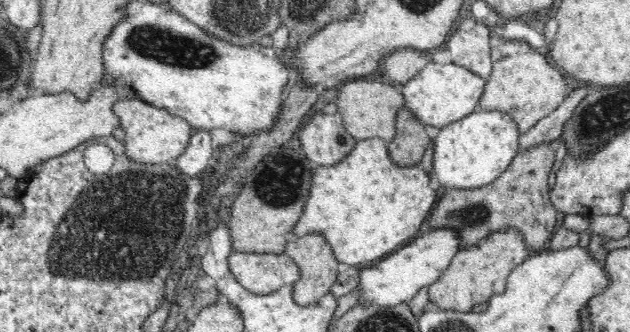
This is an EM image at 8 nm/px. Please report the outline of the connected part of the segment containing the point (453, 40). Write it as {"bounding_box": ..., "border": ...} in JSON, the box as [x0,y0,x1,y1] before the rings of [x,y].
{"bounding_box":[444,22,492,80],"border":[[[477,22],[471,30],[457,30],[444,45],[449,49],[452,62],[487,80],[492,71],[491,31],[485,23]]]}

